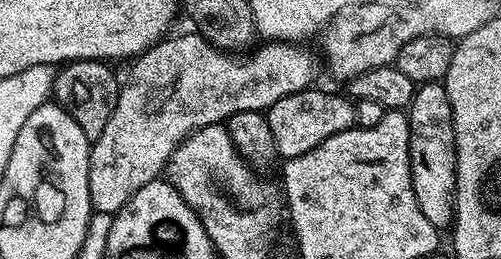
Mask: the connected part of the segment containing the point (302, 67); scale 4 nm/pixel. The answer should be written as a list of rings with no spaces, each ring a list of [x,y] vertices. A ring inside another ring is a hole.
[[[191,31],[185,36],[169,35],[161,38],[135,57],[133,64],[136,65],[128,80],[126,76],[118,94],[118,106],[114,106],[114,114],[110,114],[106,130],[102,130],[102,134],[90,148],[92,165],[88,185],[95,211],[113,214],[119,212],[122,206],[126,206],[126,202],[130,202],[135,192],[142,190],[142,186],[157,179],[167,169],[168,159],[174,154],[174,150],[196,129],[211,124],[224,124],[239,112],[264,112],[271,104],[278,102],[278,98],[286,98],[313,83],[310,56],[299,43],[268,42],[263,45],[265,48],[257,47],[248,54],[253,56],[237,58],[215,48],[199,31]]]

